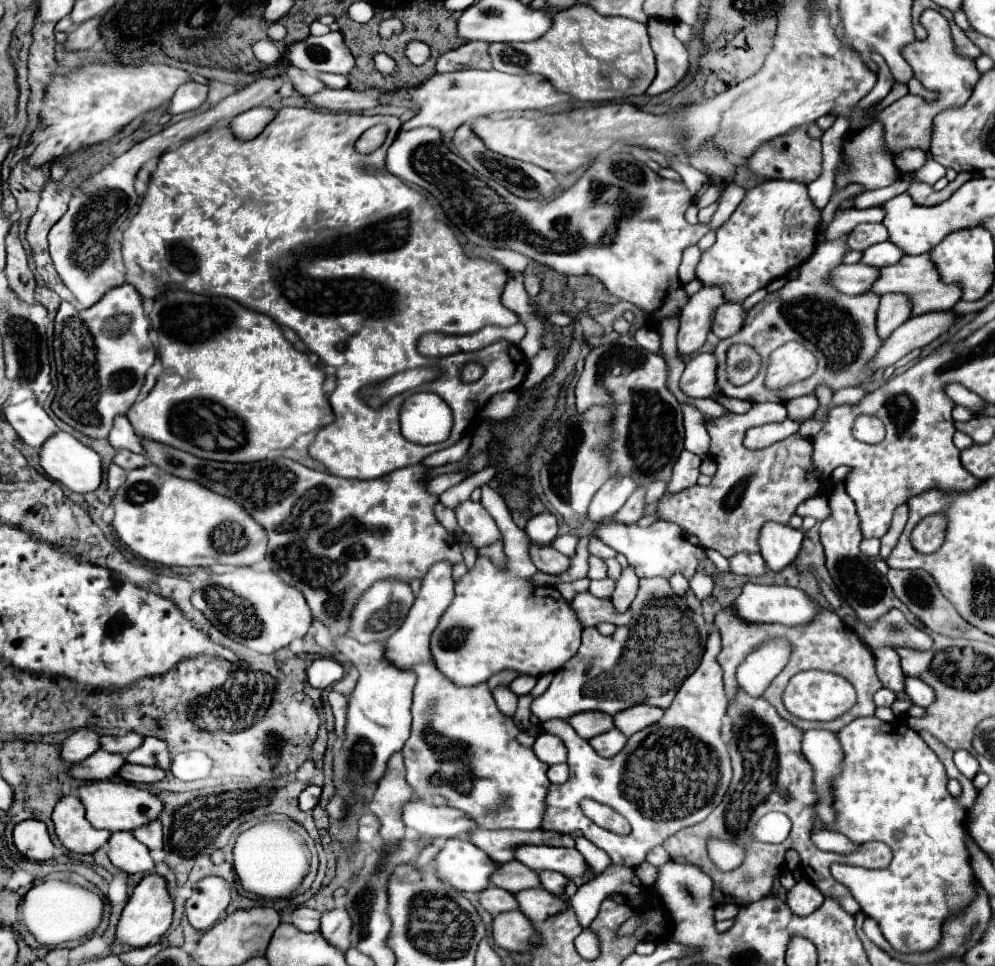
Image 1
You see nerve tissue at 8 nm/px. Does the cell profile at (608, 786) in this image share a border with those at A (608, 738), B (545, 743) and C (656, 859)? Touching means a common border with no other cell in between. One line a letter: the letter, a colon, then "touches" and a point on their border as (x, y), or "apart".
A: touches (602, 755)
B: touches (560, 739)
C: touches (651, 849)

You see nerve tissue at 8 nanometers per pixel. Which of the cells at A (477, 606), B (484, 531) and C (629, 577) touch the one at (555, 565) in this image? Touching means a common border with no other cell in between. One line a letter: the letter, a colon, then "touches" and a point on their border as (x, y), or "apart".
A: touches (530, 558)
B: apart
C: apart

